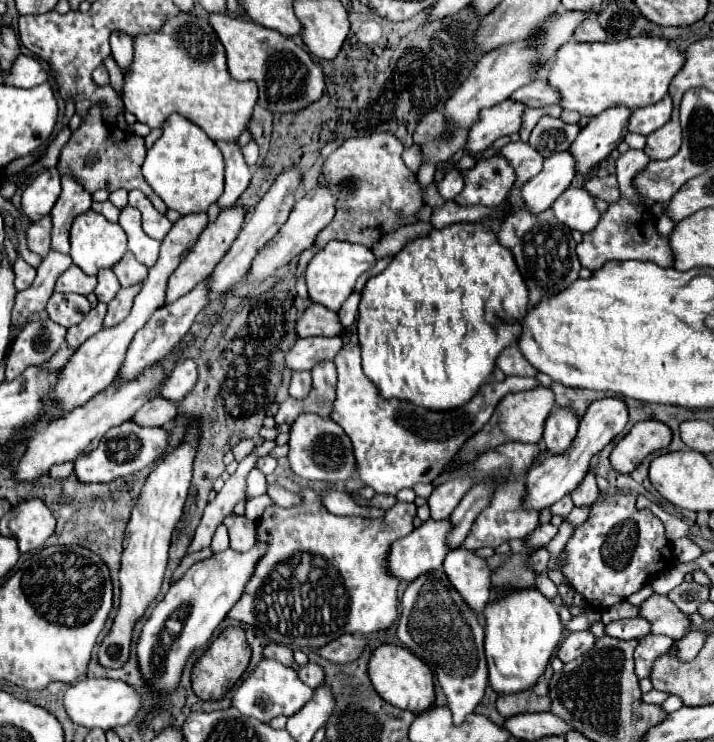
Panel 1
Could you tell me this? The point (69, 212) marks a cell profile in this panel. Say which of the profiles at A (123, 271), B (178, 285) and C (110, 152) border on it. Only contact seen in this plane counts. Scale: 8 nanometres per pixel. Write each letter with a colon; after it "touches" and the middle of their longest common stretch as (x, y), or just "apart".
A: apart
B: apart
C: touches (78, 181)

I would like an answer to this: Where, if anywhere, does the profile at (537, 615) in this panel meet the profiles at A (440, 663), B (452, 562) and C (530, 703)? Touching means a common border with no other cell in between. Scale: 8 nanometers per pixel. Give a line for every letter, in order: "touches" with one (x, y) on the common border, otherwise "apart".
A: touches (485, 655)
B: touches (483, 610)
C: touches (514, 692)

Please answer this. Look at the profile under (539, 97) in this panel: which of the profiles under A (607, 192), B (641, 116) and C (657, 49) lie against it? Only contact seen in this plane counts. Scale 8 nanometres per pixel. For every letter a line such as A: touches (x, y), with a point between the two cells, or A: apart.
A: apart
B: apart
C: touches (553, 87)

